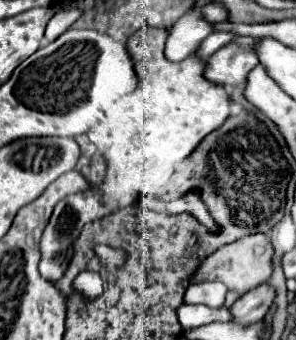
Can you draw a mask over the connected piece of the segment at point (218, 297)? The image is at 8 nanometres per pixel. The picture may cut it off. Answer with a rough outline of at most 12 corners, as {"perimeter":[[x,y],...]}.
{"perimeter":[[196,283],[184,303],[220,309],[226,301],[222,283]]}

